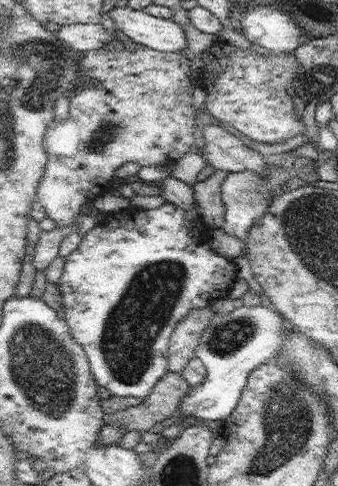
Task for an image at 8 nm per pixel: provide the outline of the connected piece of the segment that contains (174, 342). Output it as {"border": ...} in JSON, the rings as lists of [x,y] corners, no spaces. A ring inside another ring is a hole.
{"border":[[[183,319],[177,323],[169,340],[169,372],[182,373],[189,360],[197,356],[197,344],[207,326],[209,319]]]}

